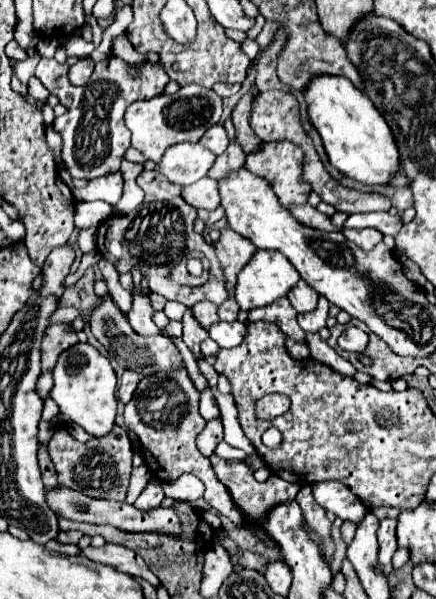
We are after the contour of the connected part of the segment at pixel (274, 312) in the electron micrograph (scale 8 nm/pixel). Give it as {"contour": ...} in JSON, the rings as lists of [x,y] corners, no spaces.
{"contour":[[[280,298],[274,304],[250,310],[248,322],[256,322],[256,320],[276,322],[286,336],[290,336],[290,338],[294,338],[298,342],[304,342],[304,334],[306,332],[298,326],[298,322],[296,322],[296,310],[292,308],[292,304],[290,304],[288,298]]]}

